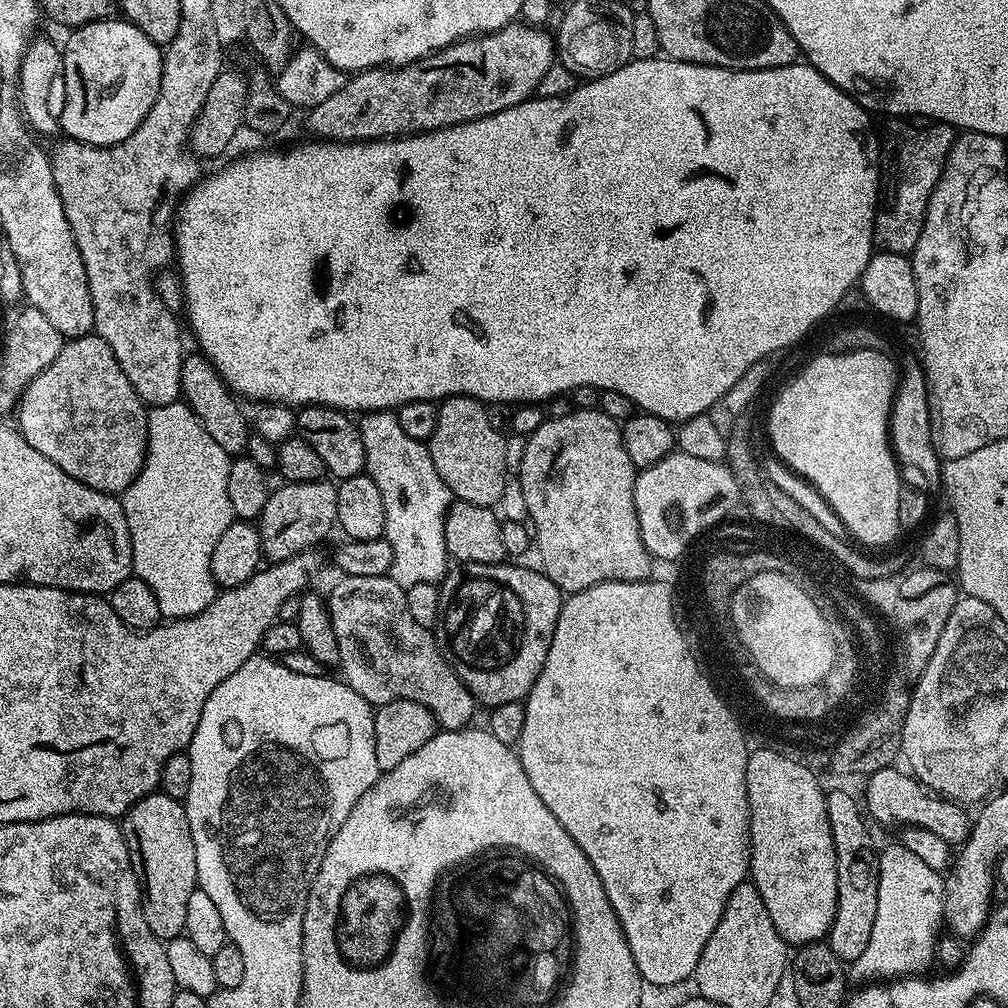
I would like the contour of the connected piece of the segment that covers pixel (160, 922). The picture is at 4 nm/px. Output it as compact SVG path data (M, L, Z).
M162 791L151 792L144 796L122 817L124 841L130 854L130 862L134 874L140 883L140 901L142 914L146 918L146 926L150 926L153 934L162 941L173 940L183 933L186 926L186 902L196 889L196 855L194 854L194 838L190 834L188 811L181 801L170 798Z

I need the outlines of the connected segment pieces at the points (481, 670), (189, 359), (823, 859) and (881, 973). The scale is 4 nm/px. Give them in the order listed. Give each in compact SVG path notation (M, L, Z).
M519 563L460 564L456 569L453 567L439 585L440 619L436 621L434 635L444 663L458 674L477 705L484 707L485 704L488 710L503 706L505 702L521 702L527 697L538 674L542 674L562 603L560 587L543 571L535 567L519 568L516 564Z
M188 354L184 357L180 378L183 403L195 412L196 419L200 421L206 434L210 434L210 438L214 438L214 442L218 442L218 446L222 446L222 450L226 450L229 457L239 457L248 446L249 417L248 420L244 417L244 412L240 409L241 401L220 377L220 371L204 355L195 355Z
M763 746L756 756L746 762L746 792L748 794L748 809L750 810L750 880L755 884L758 894L762 894L762 902L766 902L766 911L770 914L770 922L782 934L785 944L789 946L803 946L823 941L827 937L832 919L836 913L836 899L838 898L838 870L836 869L836 847L834 838L830 834L830 818L826 818L826 792L820 788L819 782L814 781L804 768L796 767L788 760L780 759L780 756L772 755L770 749Z
M893 844L893 848L879 853L878 915L874 917L870 942L866 942L866 950L862 950L858 959L850 964L851 975L864 980L860 982L923 973L923 968L933 963L936 942L942 932L944 876L930 870L930 866L926 866L918 854L910 854L903 844Z

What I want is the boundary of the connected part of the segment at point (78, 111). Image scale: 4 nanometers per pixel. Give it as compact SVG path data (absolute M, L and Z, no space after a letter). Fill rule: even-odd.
M109 18L83 24L67 33L68 41L62 44L62 88L64 84L64 109L59 109L58 119L63 135L70 140L80 140L105 148L122 142L142 126L142 118L150 114L154 98L162 82L164 53L138 26L123 18Z

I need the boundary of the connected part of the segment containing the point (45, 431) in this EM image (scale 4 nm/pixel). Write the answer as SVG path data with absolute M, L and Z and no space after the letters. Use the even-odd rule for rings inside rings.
M95 334L69 339L58 358L54 358L54 362L26 386L14 409L15 423L38 454L46 454L46 458L50 458L54 466L66 470L70 478L109 494L123 494L142 470L148 453L148 414L144 401L134 386L130 386L130 378L122 374L114 350Z

